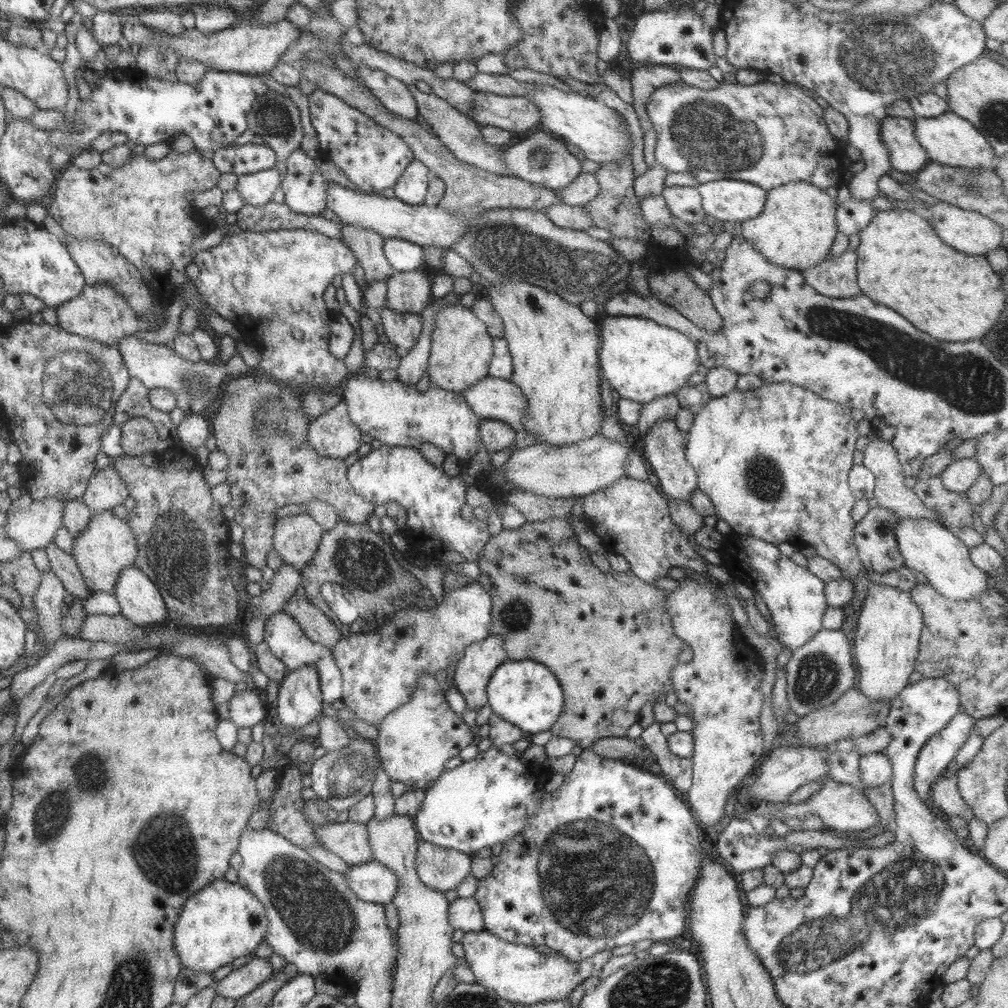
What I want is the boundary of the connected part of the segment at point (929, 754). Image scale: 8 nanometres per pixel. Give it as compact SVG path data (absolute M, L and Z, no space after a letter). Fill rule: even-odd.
M963 712L955 714L940 732L928 738L918 753L912 785L918 799L926 802L926 806L935 813L937 809L927 800L930 786L946 770L949 762L954 760L975 721L976 719Z

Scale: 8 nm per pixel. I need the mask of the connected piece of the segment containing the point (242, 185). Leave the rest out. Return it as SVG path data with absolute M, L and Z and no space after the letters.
M272 167L270 170L240 175L237 180L236 190L243 198L245 205L264 206L272 201L272 194L283 177L280 172Z

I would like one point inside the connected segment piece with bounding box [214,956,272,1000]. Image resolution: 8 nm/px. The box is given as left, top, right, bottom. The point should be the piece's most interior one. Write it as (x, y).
(238, 983)

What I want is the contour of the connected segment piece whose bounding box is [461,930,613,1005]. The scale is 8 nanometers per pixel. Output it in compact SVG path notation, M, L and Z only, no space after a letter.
M486 930L465 933L461 943L464 958L468 968L474 973L475 982L494 991L506 1002L519 1005L570 998L578 984L591 976L599 976L602 967L613 956L611 950L604 950L582 962L568 962L562 954L548 957L536 951L536 947L512 944Z

